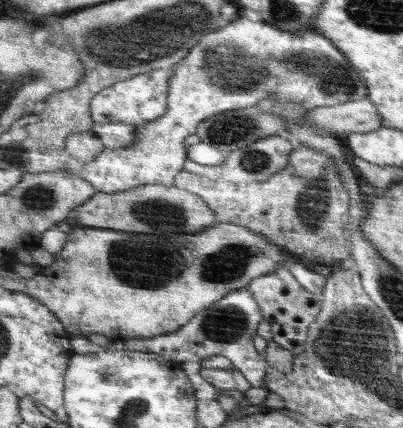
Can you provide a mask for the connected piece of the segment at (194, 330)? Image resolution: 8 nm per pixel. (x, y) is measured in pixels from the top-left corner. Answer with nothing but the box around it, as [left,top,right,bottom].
[73,287,270,391]

